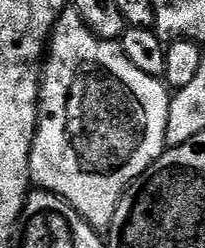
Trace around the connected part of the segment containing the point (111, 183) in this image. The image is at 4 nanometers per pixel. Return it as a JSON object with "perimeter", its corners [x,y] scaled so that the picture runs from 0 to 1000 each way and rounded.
{"perimeter":[[[288,85],[268,93],[259,129],[234,161],[234,218],[220,226],[215,250],[195,270],[195,347],[185,355],[185,512],[166,524],[166,581],[146,605],[146,718],[200,766],[244,770],[259,786],[298,786],[322,815],[346,819],[356,835],[400,867],[400,879],[463,923],[517,923],[532,919],[546,875],[566,859],[576,819],[595,802],[595,782],[615,774],[620,754],[654,734],[673,710],[702,694],[737,685],[761,645],[771,645],[790,613],[810,605],[820,581],[810,569],[810,524],[820,520],[820,440],[829,435],[829,403],[839,395],[834,371],[820,363],[815,339],[795,331],[766,302],[727,302],[702,294],[683,278],[663,278],[663,262],[644,262],[644,246],[610,222],[590,198],[590,185],[571,169],[527,157],[483,157],[478,145],[444,133],[444,125],[415,117],[385,117],[385,125],[337,125],[312,101],[317,89]]]}

